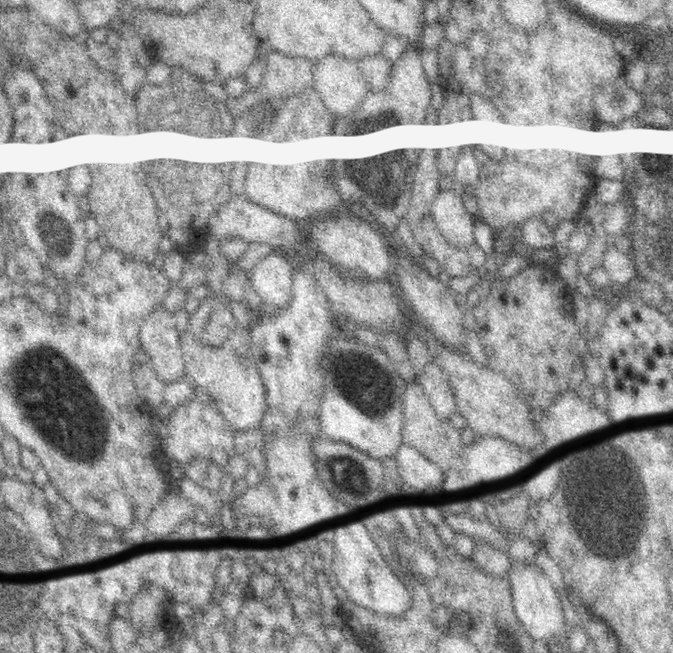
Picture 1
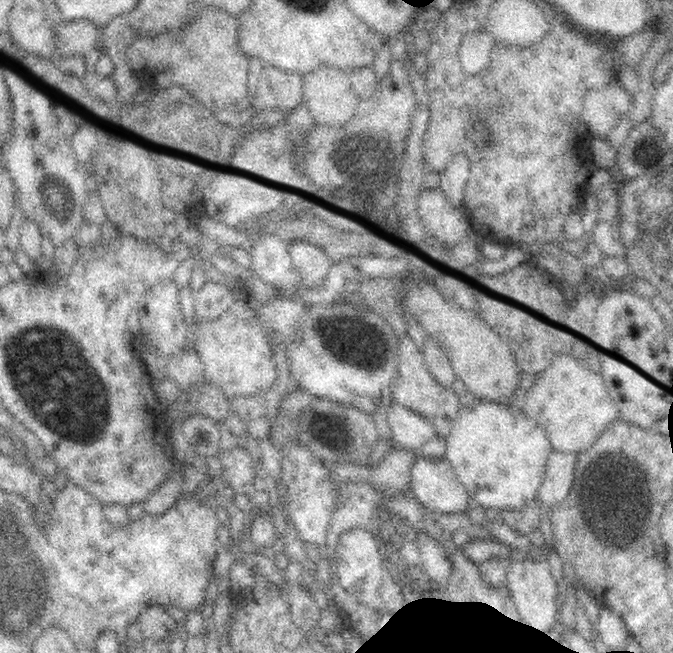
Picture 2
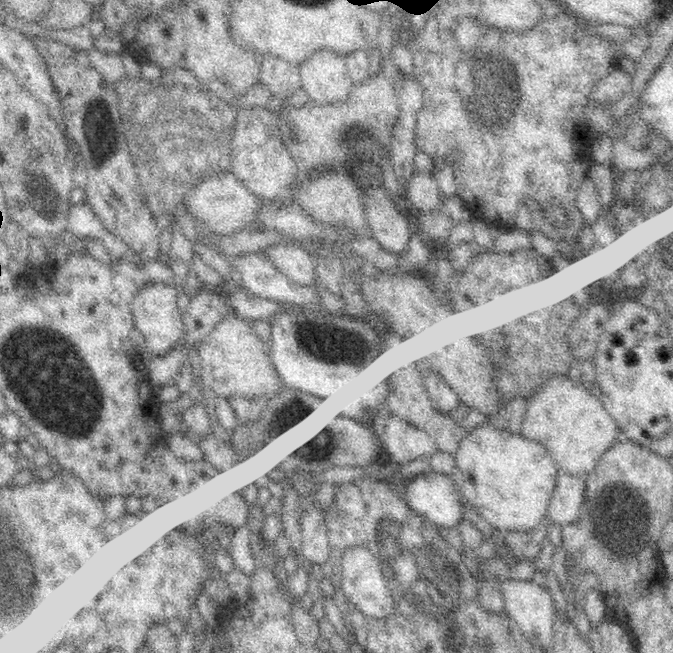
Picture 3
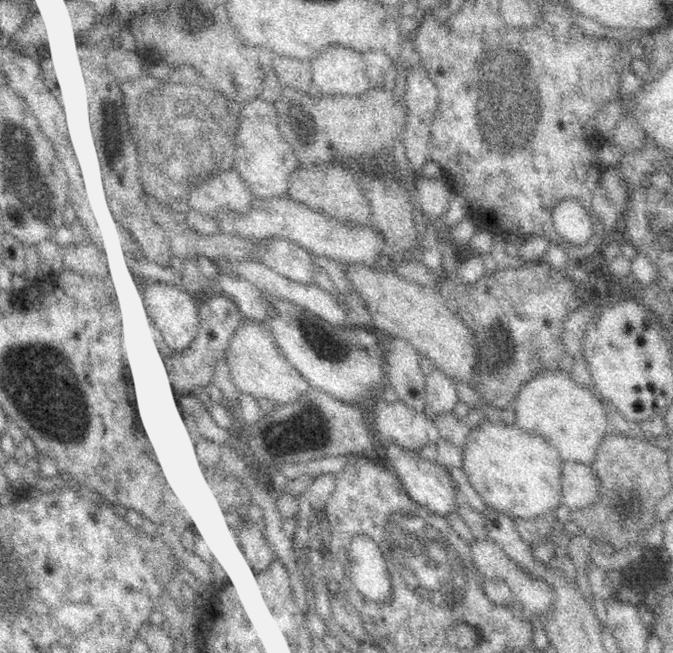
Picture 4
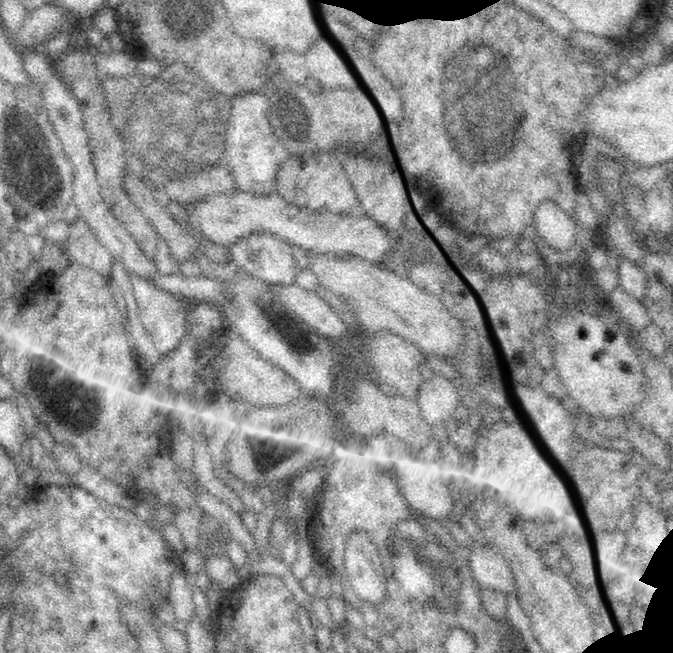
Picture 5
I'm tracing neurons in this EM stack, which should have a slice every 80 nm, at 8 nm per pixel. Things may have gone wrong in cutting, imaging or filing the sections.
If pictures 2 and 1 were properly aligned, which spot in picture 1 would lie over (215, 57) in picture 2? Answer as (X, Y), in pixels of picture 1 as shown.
(220, 37)

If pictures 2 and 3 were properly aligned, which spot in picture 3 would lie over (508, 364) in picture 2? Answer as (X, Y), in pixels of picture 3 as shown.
(509, 384)

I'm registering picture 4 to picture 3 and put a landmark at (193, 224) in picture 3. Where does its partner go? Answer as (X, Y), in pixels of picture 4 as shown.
(201, 225)

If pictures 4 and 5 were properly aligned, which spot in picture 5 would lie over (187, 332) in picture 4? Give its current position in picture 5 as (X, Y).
(171, 333)

